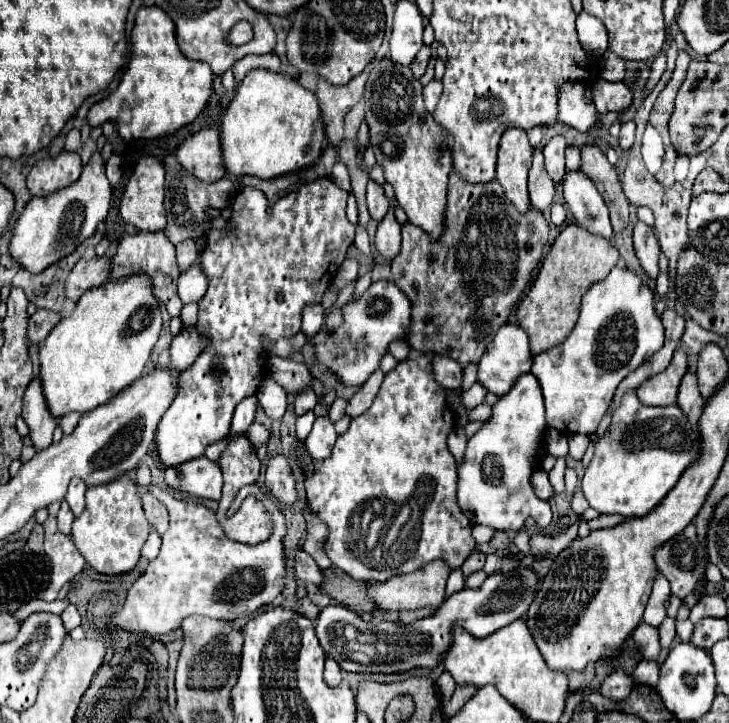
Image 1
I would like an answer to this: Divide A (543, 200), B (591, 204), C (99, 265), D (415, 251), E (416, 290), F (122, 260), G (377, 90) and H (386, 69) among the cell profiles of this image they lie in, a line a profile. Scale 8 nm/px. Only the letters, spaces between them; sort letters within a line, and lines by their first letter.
A
B
C
D E
F
G H

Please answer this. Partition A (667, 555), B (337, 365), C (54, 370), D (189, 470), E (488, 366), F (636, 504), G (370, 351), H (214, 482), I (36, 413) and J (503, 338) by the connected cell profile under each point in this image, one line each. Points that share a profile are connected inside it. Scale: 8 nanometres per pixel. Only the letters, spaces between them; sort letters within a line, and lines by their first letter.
A
B G
C
D H
E J
F
I

